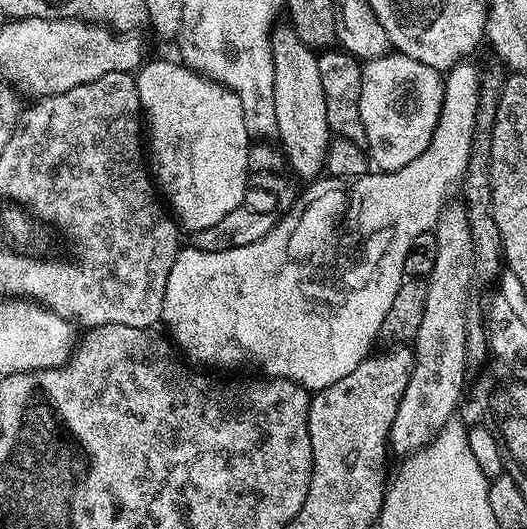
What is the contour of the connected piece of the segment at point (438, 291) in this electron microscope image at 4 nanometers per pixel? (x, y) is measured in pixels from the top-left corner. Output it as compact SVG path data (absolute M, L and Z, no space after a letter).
M447 205L434 225L436 236L436 264L432 264L430 277L425 279L426 299L424 300L424 320L420 320L420 332L414 337L412 349L414 363L412 376L408 380L408 388L404 388L404 396L400 396L400 408L396 408L396 420L392 420L389 449L401 456L409 456L421 450L446 427L446 423L455 417L454 409L462 398L462 389L467 389L466 370L466 316L470 302L470 282L474 276L474 249L472 248L472 232L468 228L465 205Z

